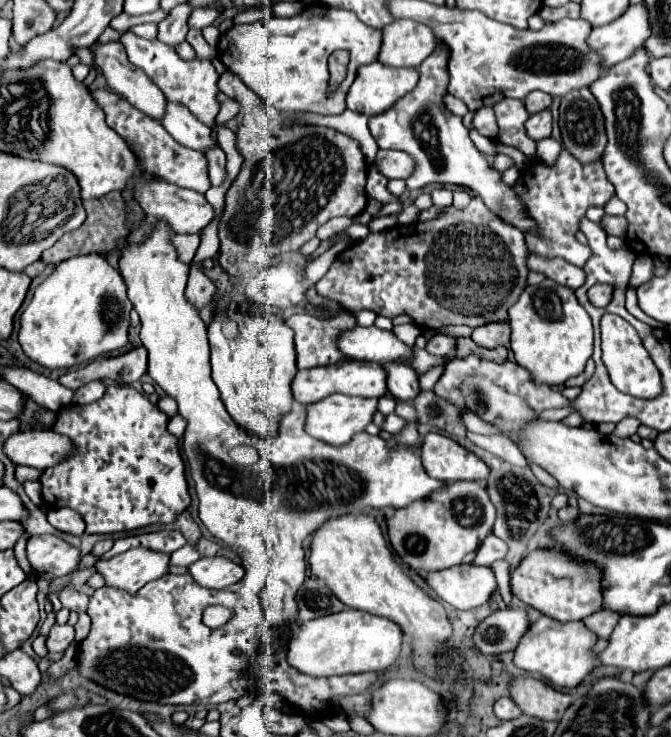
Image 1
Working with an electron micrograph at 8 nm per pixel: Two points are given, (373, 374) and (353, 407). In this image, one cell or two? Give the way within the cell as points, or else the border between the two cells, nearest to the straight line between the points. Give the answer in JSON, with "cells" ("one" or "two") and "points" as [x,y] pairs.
{"cells":"two","points":[[305,407],[309,407],[309,405],[318,403],[320,400],[326,399],[328,396],[337,394],[353,397],[378,399]]}

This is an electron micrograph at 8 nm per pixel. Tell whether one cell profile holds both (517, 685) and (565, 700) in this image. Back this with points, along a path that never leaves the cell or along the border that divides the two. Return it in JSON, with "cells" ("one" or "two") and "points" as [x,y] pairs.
{"cells":"one","points":[[541,691]]}

